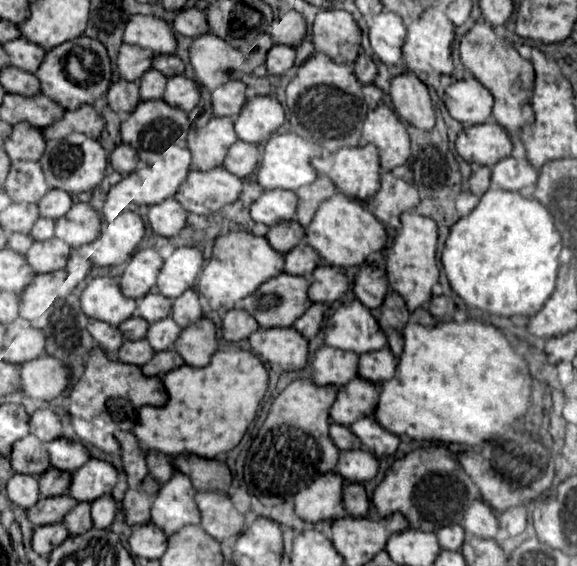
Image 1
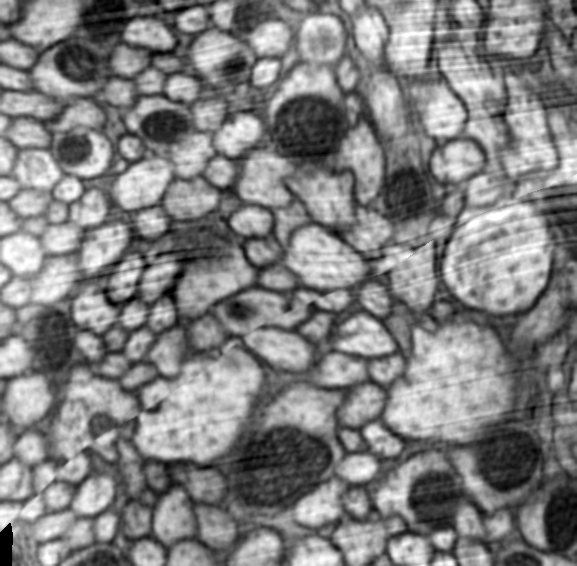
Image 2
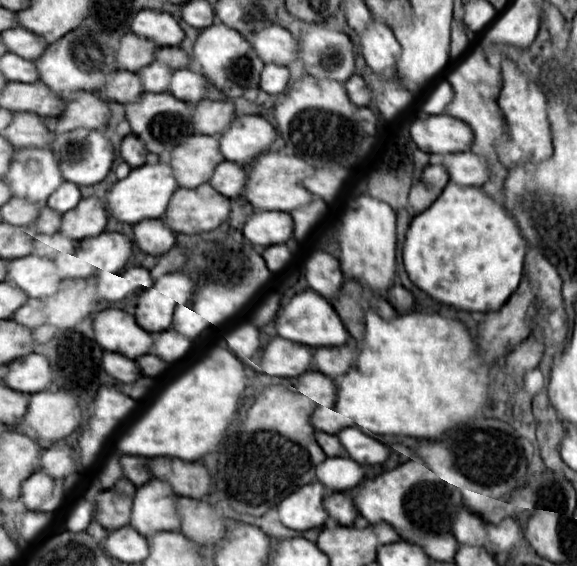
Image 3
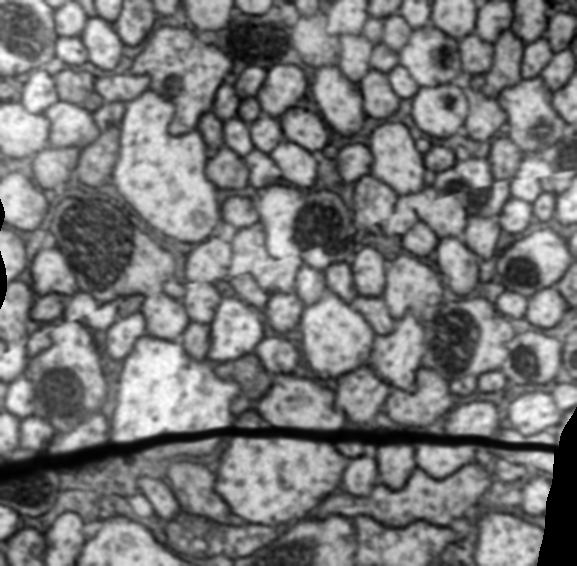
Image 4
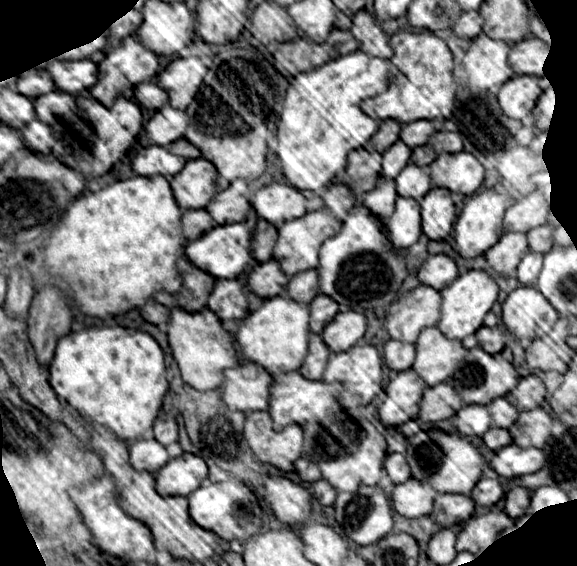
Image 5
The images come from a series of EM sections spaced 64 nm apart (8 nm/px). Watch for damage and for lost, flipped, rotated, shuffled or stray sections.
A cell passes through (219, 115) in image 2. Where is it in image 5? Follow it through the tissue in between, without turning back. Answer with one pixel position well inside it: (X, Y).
(440, 401)

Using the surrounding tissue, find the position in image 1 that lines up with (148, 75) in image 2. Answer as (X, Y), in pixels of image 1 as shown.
(146, 78)

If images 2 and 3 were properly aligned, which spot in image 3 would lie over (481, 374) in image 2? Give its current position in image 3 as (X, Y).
(453, 371)

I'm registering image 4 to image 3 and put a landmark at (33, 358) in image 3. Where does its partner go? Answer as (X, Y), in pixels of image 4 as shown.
(267, 2)

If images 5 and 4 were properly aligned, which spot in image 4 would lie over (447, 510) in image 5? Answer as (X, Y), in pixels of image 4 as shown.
(576, 285)

